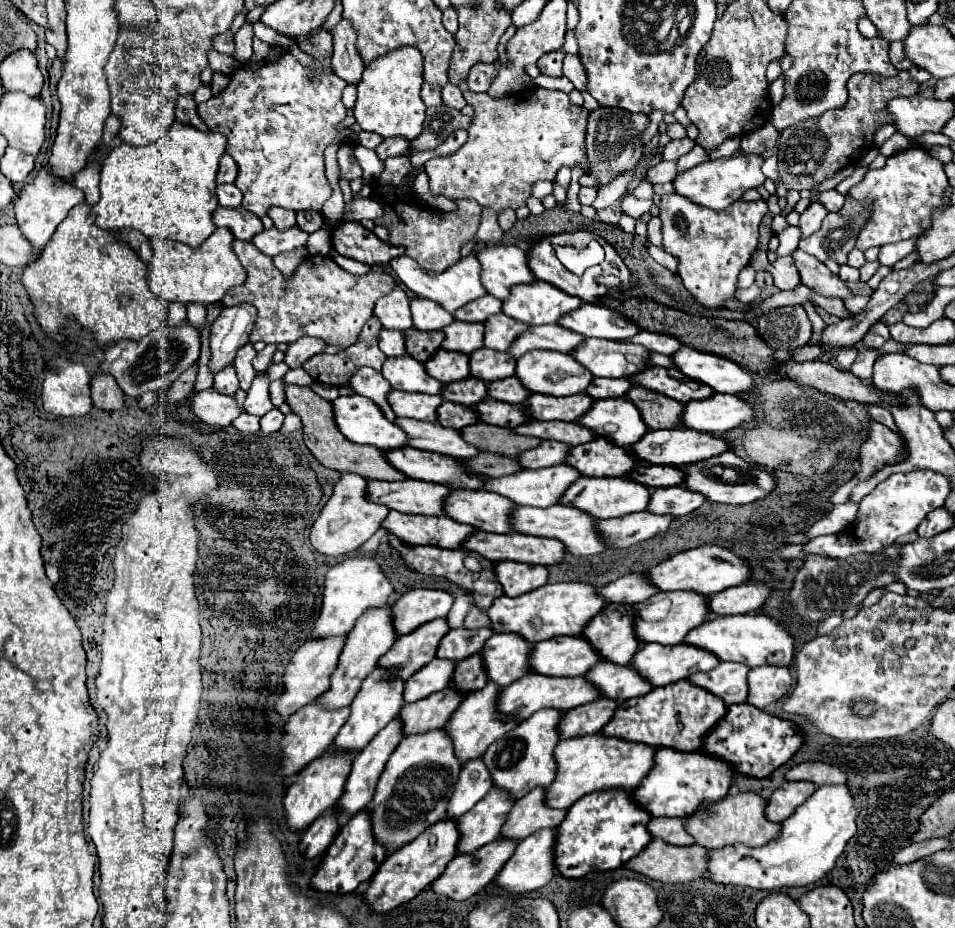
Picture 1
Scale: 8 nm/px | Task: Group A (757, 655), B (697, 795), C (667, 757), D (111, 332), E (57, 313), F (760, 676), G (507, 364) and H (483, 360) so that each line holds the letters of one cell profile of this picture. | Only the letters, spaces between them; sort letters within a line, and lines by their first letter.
A
B C
D E
F
G H

